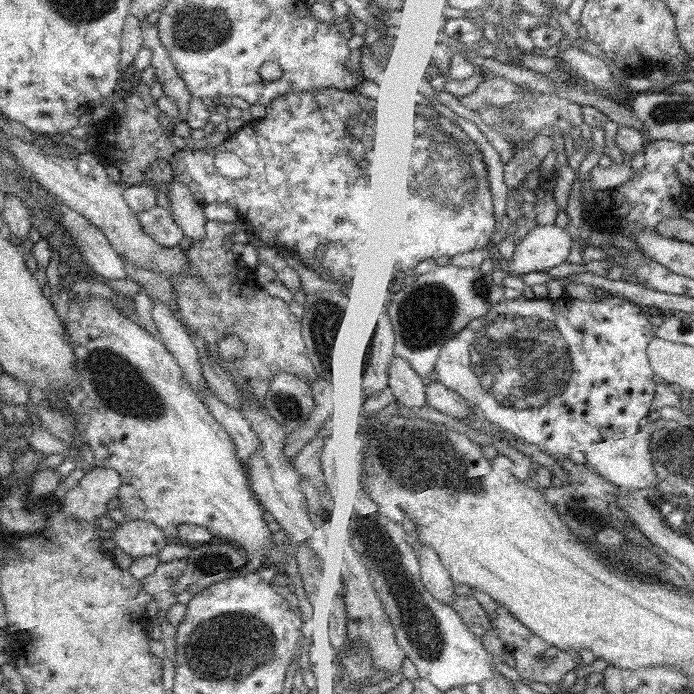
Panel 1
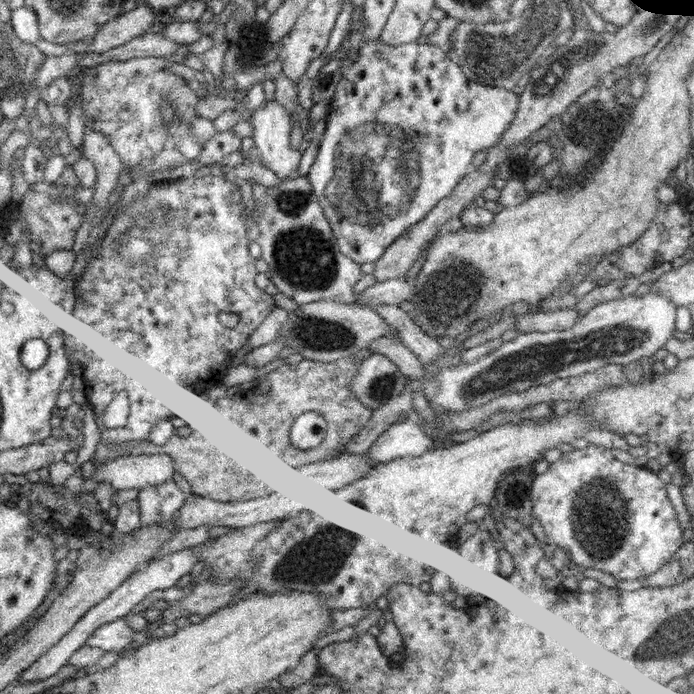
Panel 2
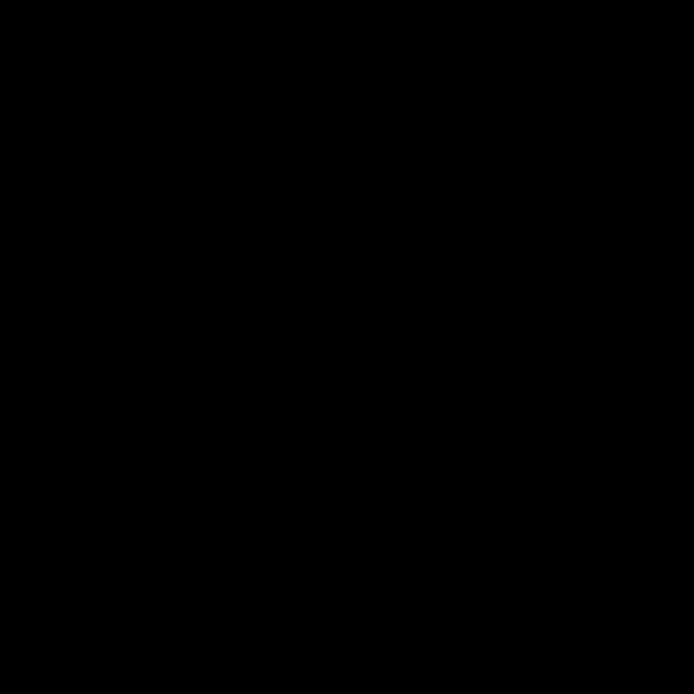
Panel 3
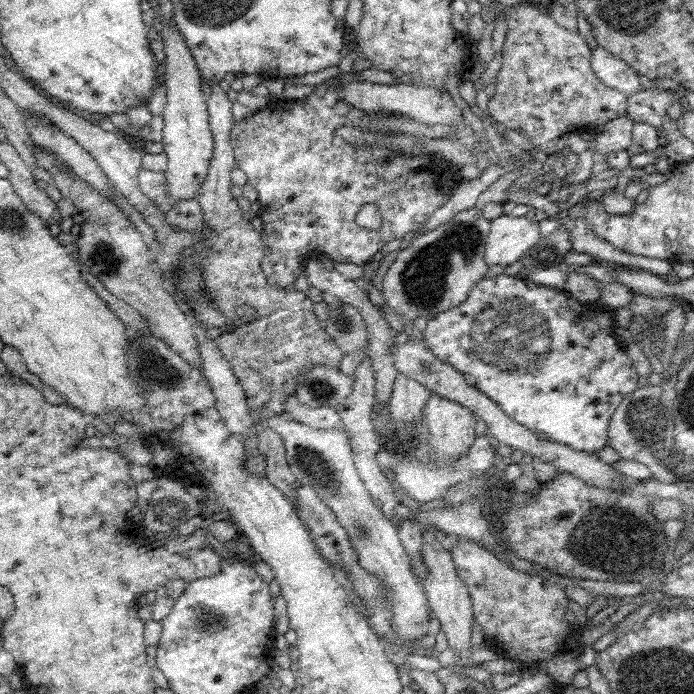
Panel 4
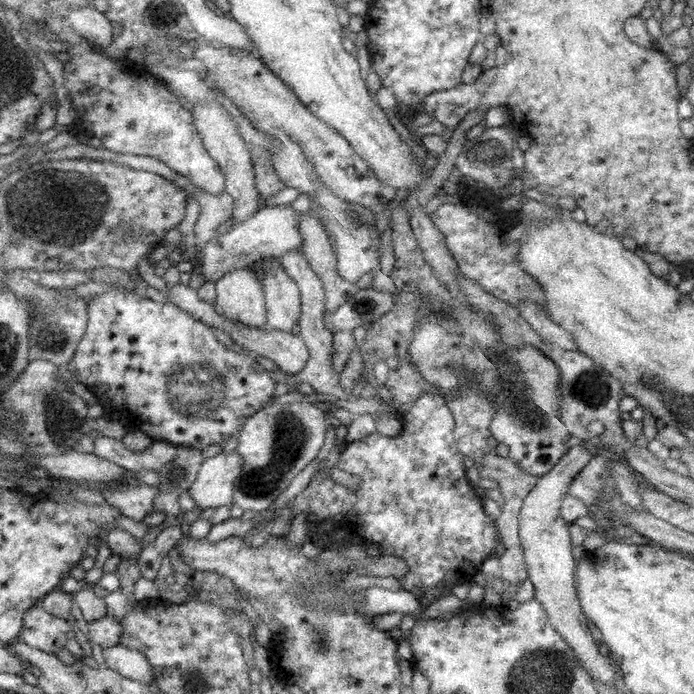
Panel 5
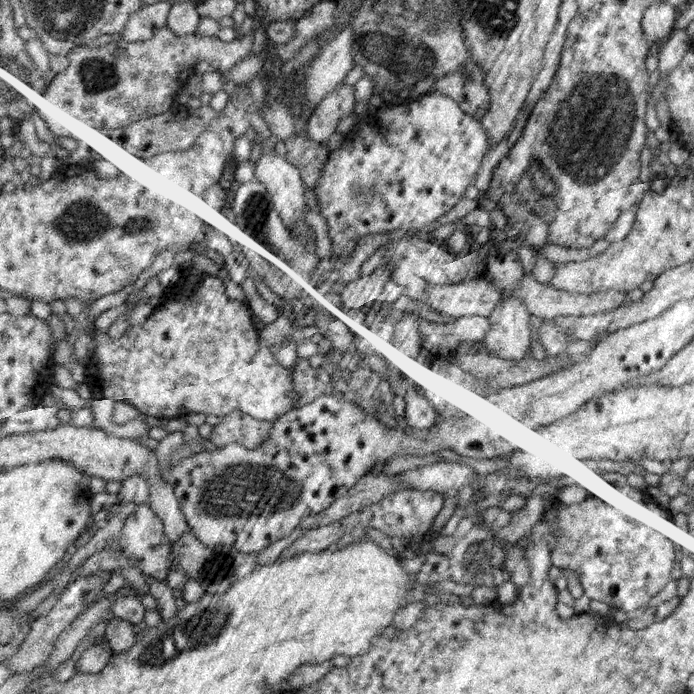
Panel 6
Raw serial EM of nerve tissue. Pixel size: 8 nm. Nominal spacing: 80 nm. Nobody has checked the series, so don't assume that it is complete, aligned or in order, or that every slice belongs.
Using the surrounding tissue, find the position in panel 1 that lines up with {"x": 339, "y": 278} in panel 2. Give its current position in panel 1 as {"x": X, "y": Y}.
{"x": 418, "y": 350}

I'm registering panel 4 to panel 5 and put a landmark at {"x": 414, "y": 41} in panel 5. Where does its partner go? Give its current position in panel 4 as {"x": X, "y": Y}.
{"x": 226, "y": 631}

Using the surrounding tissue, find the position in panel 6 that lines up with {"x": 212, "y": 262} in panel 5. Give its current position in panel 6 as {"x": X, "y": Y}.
{"x": 503, "y": 249}

